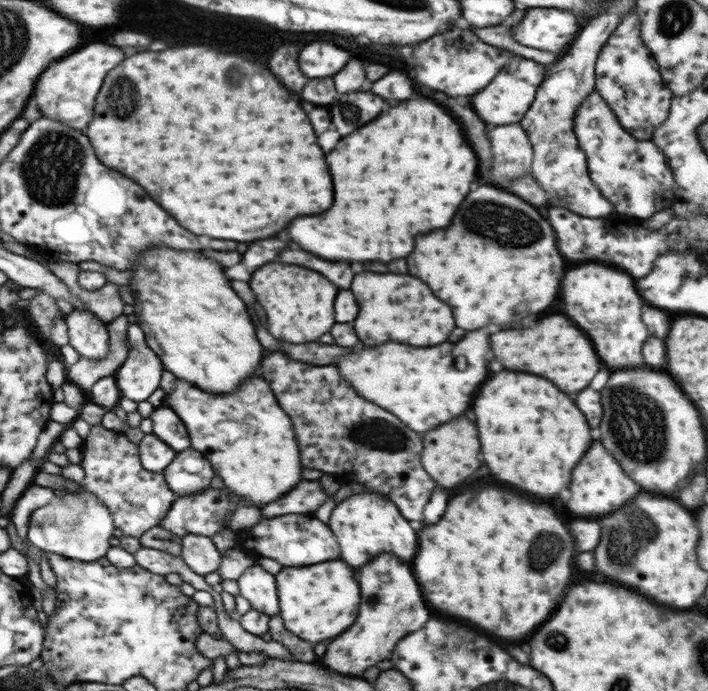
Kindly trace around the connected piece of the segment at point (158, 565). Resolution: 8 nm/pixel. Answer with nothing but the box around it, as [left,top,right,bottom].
[134,546,213,593]

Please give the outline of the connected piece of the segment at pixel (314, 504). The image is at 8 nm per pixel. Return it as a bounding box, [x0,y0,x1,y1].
[260,482,327,519]

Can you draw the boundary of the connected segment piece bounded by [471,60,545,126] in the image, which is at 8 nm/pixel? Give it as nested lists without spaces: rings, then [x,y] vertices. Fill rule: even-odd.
[[[531,60],[509,62],[507,72],[499,72],[499,78],[495,78],[495,82],[491,82],[491,86],[487,86],[487,90],[481,90],[479,94],[473,96],[471,104],[475,106],[475,110],[479,110],[479,118],[483,118],[483,122],[493,124],[493,126],[519,122],[533,100],[535,88],[541,82],[543,72],[545,72],[543,66],[539,66]]]

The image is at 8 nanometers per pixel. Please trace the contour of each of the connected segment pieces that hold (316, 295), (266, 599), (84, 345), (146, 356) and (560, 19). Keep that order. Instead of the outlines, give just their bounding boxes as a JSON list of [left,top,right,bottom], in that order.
[[249,264,337,344],[235,563,277,618],[65,308,111,360],[115,323,166,403],[511,8,582,54]]

